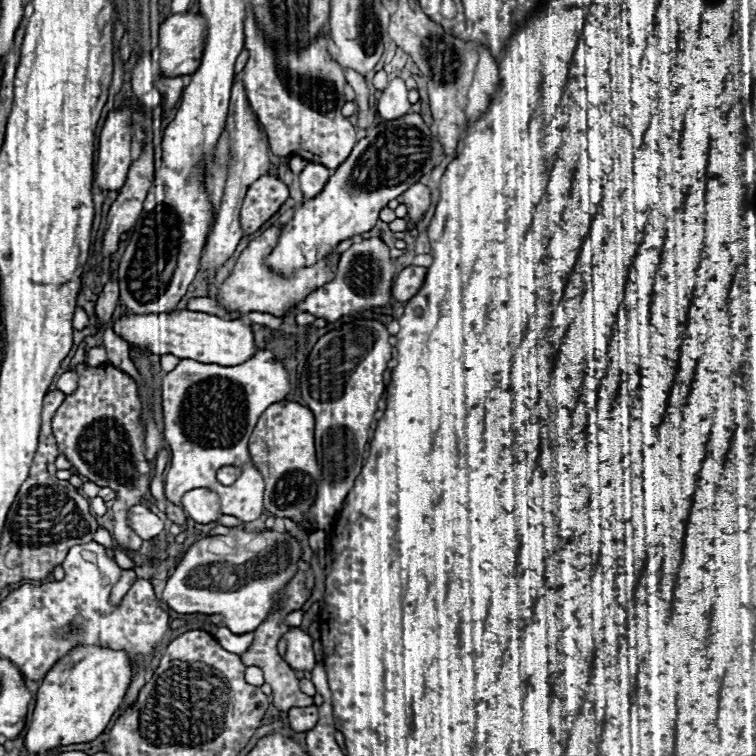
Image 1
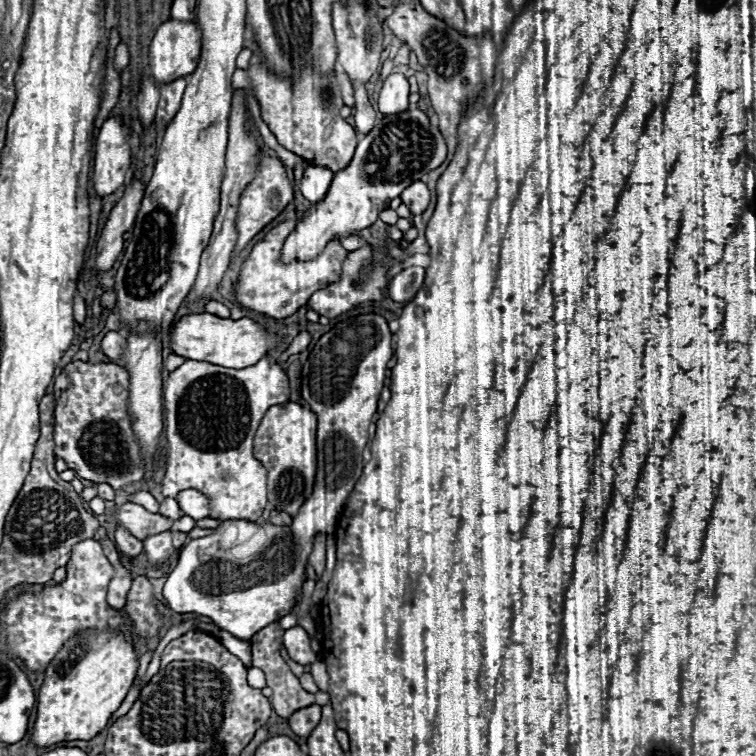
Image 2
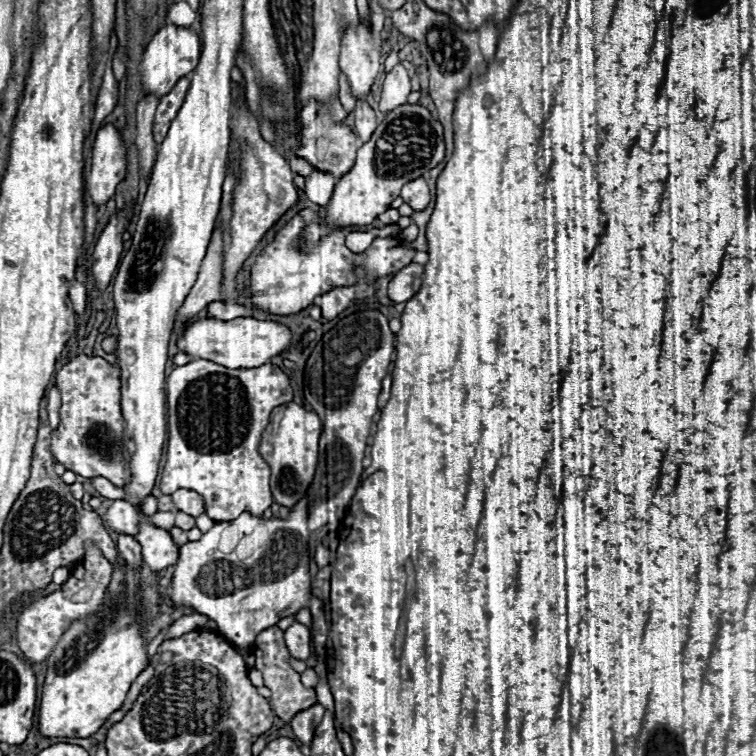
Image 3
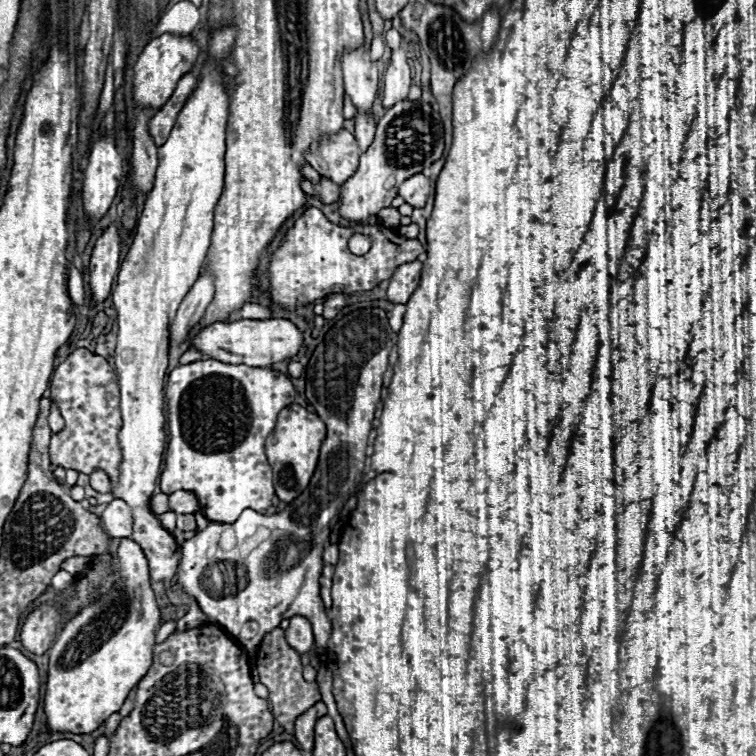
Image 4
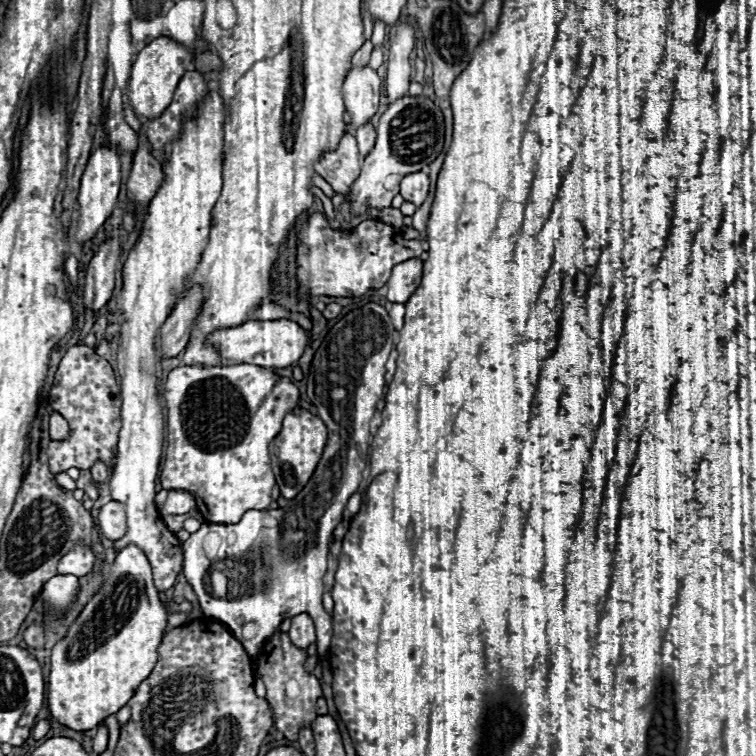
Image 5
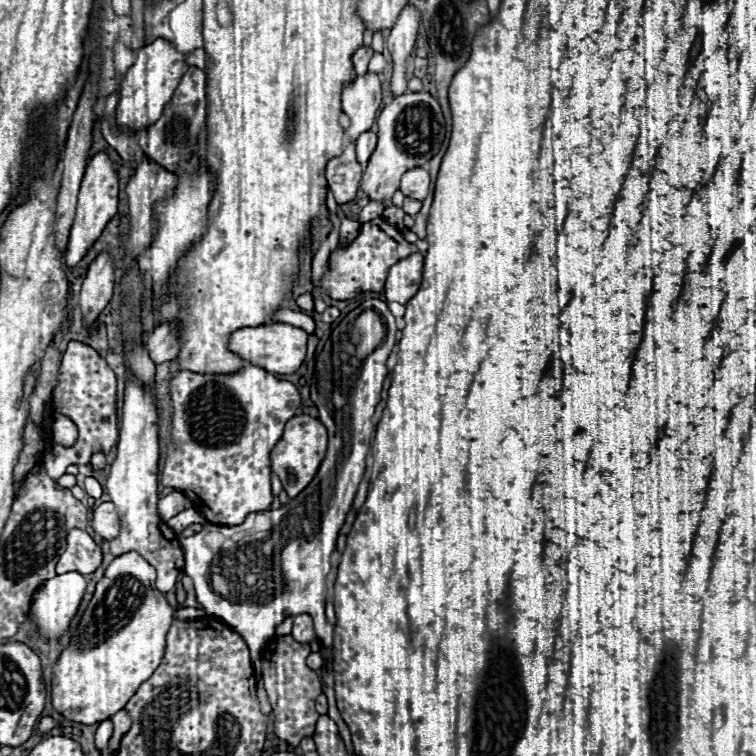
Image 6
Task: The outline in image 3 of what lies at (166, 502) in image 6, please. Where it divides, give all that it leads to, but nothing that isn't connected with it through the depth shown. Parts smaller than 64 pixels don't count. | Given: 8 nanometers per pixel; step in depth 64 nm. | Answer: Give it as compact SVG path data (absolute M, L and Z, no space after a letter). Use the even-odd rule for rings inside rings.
M176 490L176 494L172 494L172 500L178 512L190 514L190 516L204 514L204 502L200 502L200 494L192 490Z

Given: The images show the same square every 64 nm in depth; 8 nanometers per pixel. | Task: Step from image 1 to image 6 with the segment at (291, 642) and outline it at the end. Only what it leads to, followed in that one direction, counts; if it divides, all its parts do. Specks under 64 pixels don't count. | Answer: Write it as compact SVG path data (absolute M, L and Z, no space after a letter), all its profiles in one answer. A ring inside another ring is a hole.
M298 614L294 616L294 626L292 626L292 636L298 642L312 642L316 638L314 634L314 626L312 626L312 618L308 614Z

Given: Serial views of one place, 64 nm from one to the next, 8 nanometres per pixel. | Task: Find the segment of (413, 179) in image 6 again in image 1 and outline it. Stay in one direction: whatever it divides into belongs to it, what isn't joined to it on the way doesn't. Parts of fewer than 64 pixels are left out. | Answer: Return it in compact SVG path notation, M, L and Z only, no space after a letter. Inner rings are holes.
M418 182L418 184L410 186L402 196L404 196L404 204L408 206L408 220L418 222L424 216L424 212L430 208L430 190L428 190L428 186Z

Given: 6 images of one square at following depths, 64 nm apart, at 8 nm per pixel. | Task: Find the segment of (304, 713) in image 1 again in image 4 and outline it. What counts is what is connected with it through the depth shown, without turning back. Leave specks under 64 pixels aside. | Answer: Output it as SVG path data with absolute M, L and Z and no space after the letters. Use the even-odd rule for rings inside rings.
M318 702L316 706L312 706L312 710L308 710L306 714L302 714L296 720L296 740L304 752L312 752L312 748L314 748L314 724L324 714L326 714L326 706L324 706L324 702Z

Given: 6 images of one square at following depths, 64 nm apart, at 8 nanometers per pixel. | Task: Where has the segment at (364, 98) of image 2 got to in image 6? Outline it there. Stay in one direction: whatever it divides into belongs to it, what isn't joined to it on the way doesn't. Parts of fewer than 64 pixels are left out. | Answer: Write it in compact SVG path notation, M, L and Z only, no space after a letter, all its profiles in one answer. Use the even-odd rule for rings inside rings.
M374 132L360 134L360 138L356 140L356 154L358 154L358 162L362 166L368 166L368 160L370 160L374 148L376 148L376 134Z

